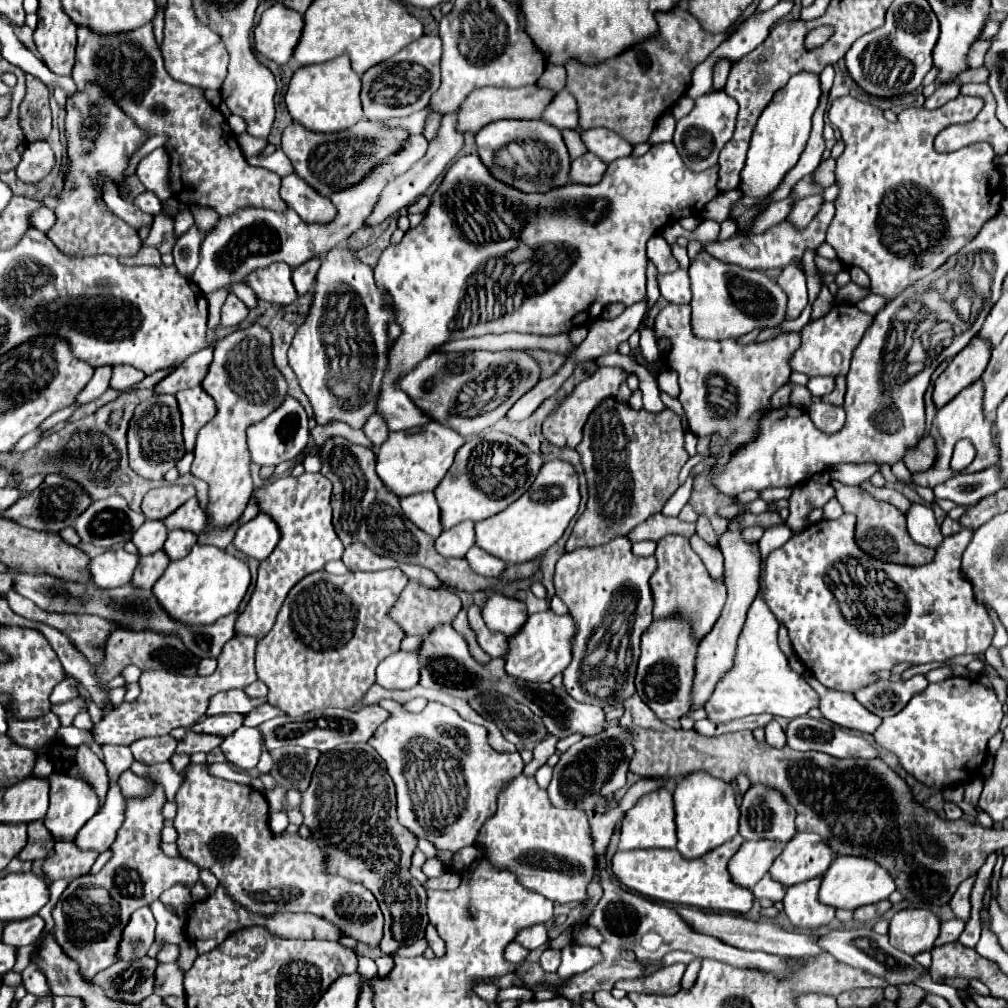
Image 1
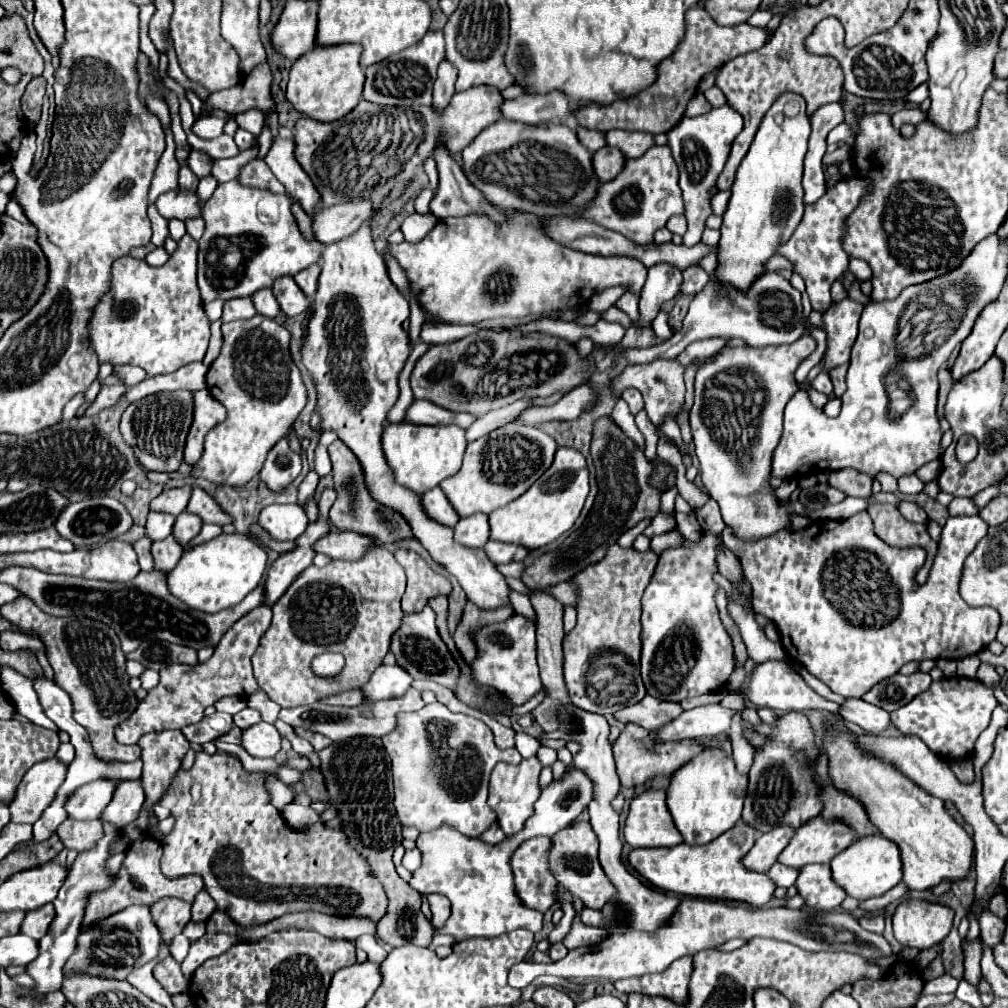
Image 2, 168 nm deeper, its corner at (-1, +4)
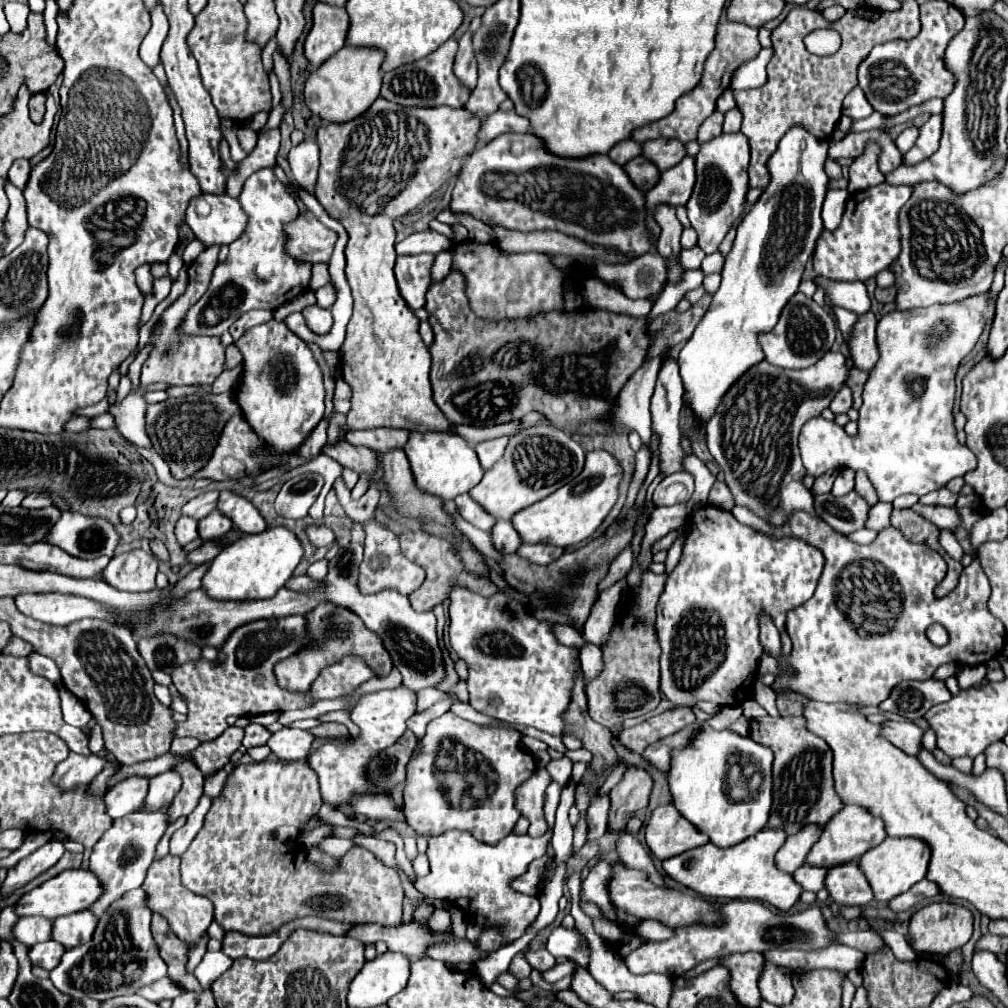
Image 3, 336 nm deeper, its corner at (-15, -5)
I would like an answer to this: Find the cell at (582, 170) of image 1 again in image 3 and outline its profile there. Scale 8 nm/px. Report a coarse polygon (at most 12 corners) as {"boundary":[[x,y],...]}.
{"boundary":[[643,155],[625,165],[641,191],[659,181],[657,165]]}

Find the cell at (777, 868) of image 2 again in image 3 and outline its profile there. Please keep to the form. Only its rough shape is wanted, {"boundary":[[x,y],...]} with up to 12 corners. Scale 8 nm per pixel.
{"boundary":[[801,865],[793,873],[805,891],[825,887],[827,869]]}

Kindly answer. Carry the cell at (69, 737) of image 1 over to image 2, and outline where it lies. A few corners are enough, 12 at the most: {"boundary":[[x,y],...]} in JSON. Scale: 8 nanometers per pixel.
{"boundary":[[141,780],[121,782],[99,820],[121,834],[141,812]]}

